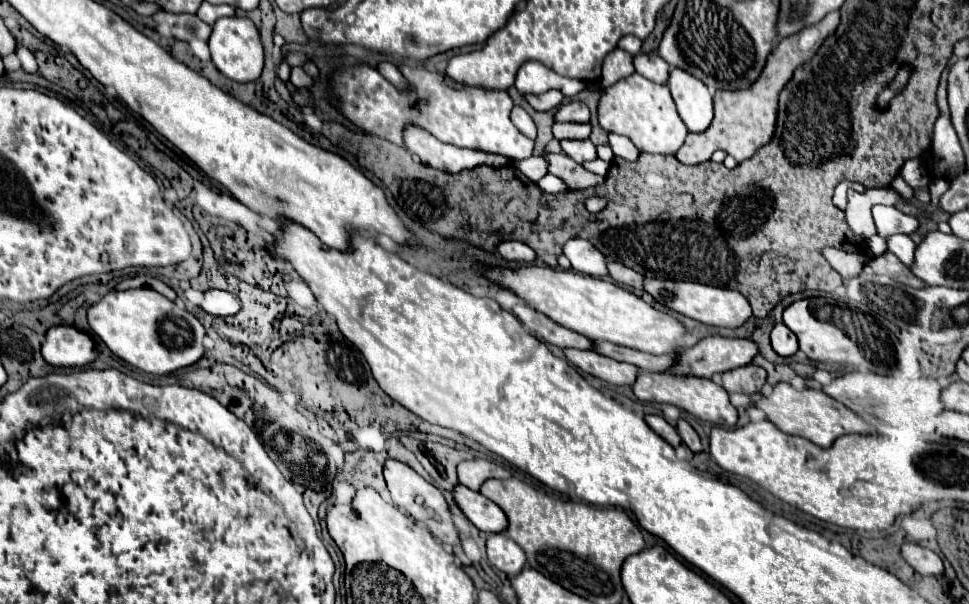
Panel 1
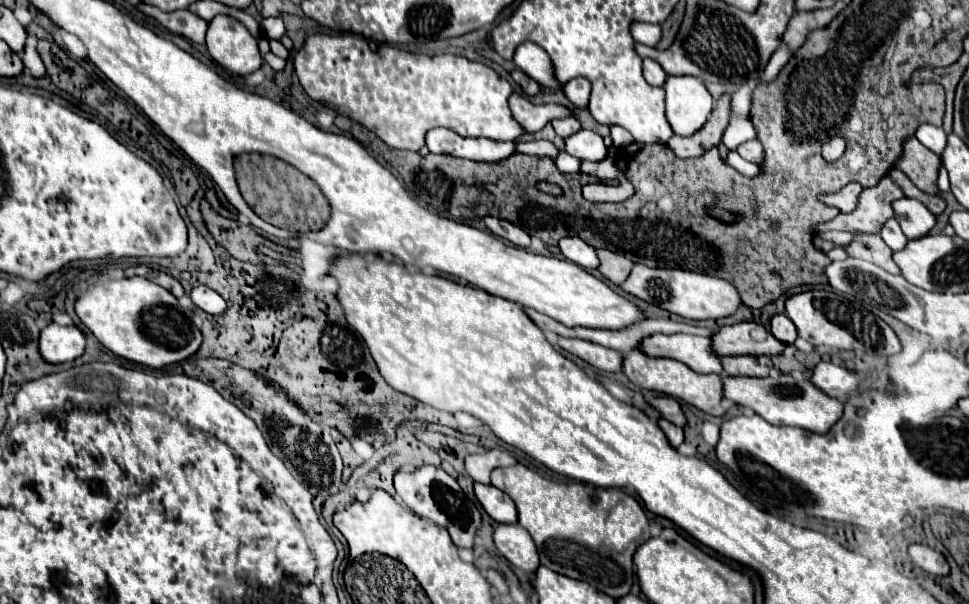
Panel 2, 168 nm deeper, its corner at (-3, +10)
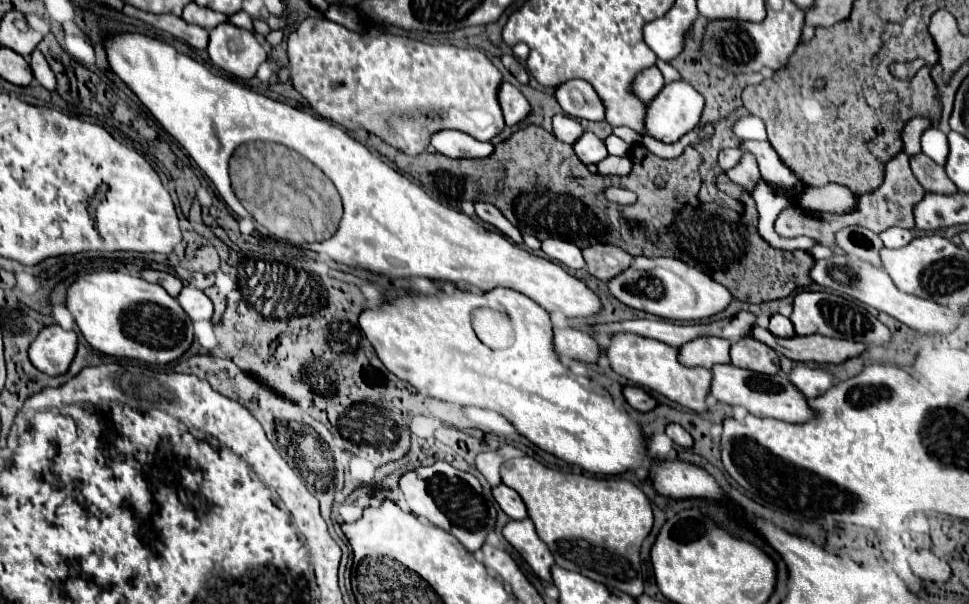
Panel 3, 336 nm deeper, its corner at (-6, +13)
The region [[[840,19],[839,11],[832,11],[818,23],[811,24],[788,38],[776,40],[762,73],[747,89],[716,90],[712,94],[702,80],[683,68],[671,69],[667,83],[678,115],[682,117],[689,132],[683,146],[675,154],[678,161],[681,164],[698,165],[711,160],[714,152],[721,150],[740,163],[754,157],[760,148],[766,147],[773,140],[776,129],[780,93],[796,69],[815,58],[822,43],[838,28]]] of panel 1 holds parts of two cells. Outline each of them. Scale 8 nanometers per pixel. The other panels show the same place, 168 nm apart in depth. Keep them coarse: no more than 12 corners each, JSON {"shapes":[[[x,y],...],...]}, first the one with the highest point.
{"shapes":[[[832,11],[776,40],[749,88],[716,90],[713,119],[675,154],[740,163],[773,140],[780,93],[838,28]],[[683,68],[667,83],[688,132],[713,119],[713,95]]]}

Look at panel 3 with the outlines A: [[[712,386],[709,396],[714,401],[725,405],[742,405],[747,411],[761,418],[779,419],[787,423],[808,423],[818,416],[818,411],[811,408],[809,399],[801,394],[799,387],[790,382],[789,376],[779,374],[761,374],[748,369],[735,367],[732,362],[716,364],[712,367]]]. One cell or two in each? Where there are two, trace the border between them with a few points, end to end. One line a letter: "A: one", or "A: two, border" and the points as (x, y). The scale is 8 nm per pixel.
A: one

